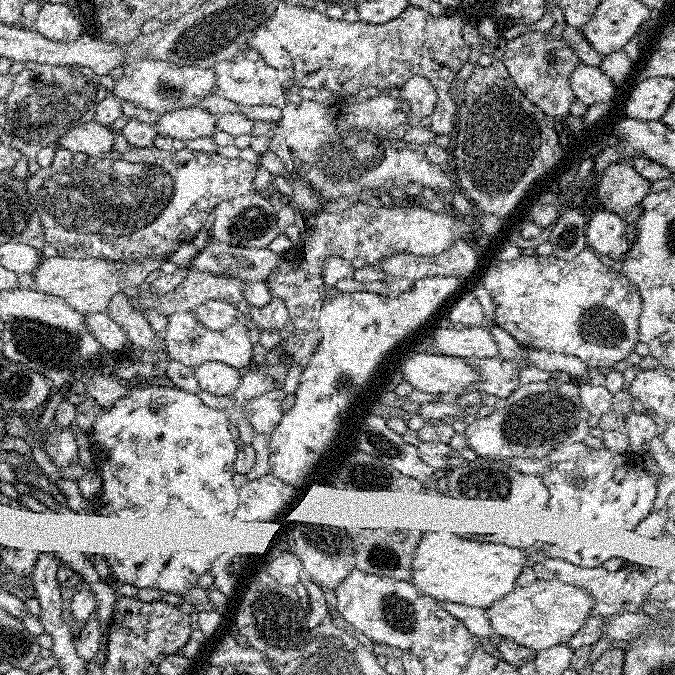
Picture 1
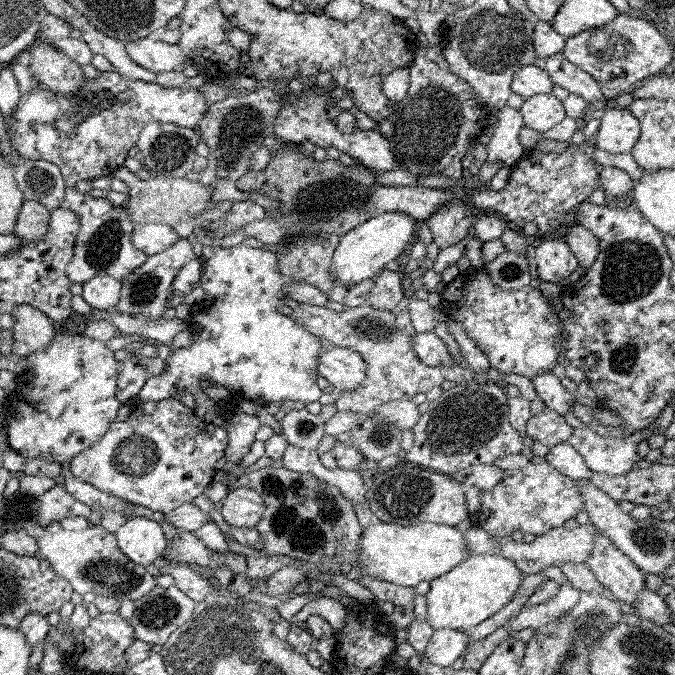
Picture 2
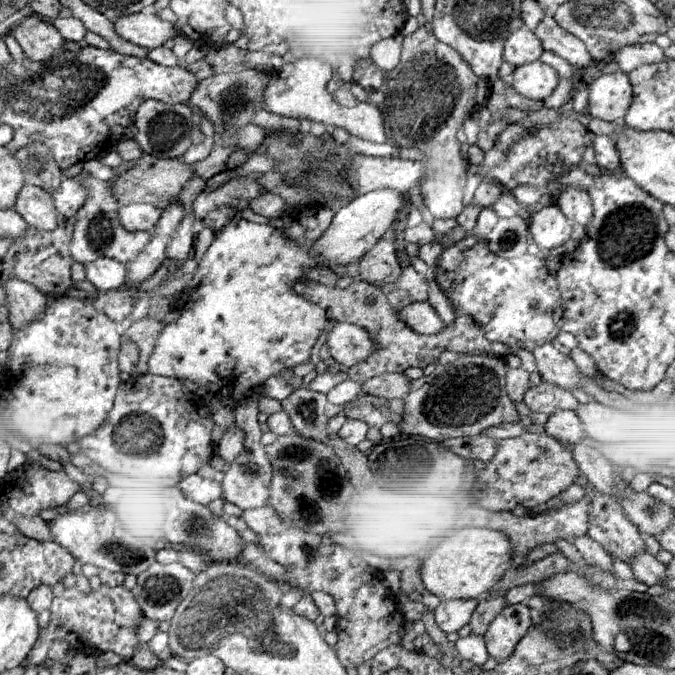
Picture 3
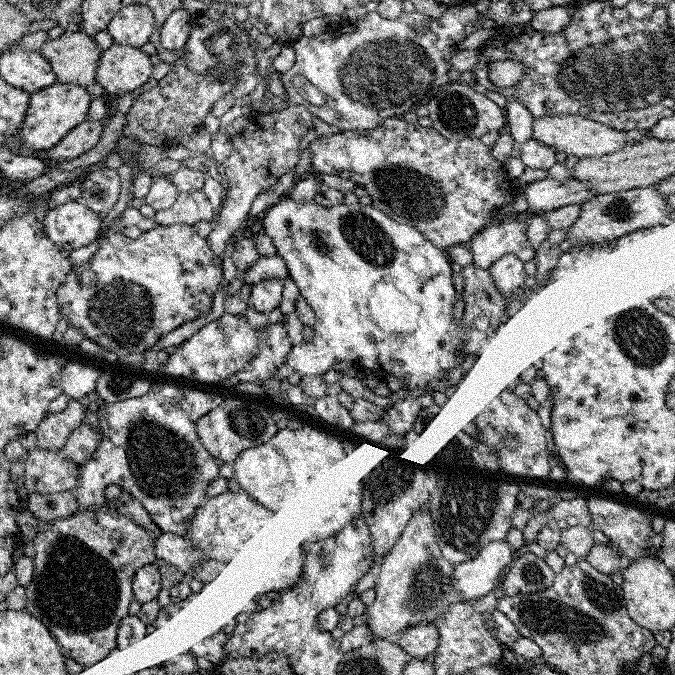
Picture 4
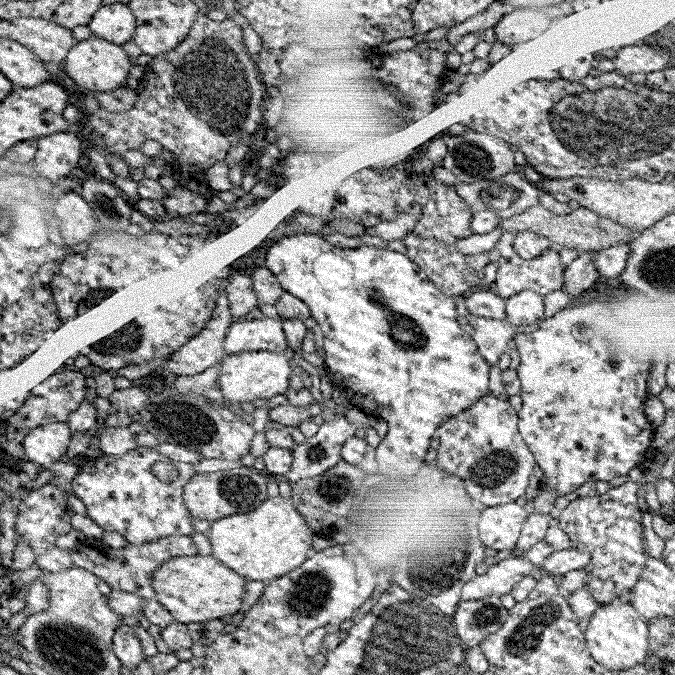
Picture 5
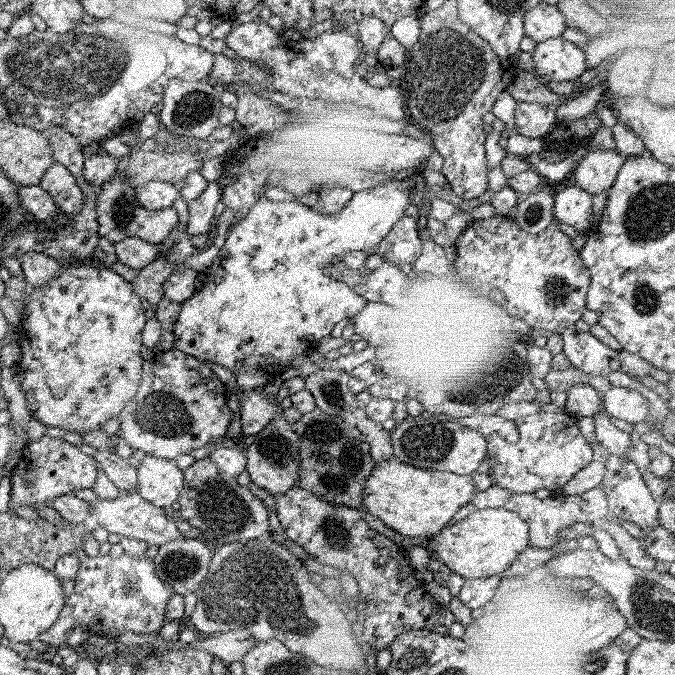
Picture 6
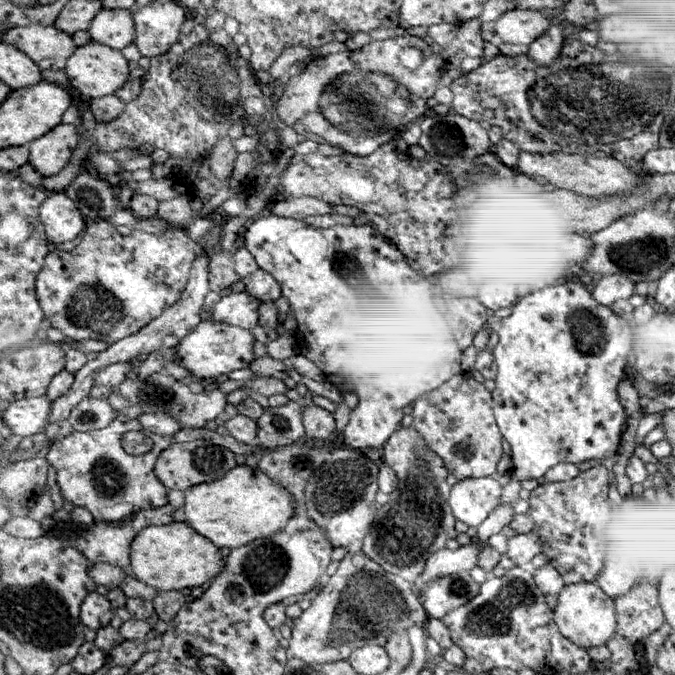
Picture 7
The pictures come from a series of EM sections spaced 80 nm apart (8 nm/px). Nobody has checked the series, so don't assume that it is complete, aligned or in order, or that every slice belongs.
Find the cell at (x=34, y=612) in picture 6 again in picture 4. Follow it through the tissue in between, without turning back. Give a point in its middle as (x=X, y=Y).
(x=650, y=598)

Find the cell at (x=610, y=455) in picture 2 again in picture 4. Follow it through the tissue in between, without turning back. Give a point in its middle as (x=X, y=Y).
(x=81, y=376)

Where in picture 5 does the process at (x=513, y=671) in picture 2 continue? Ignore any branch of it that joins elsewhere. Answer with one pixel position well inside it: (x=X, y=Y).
(x=126, y=647)

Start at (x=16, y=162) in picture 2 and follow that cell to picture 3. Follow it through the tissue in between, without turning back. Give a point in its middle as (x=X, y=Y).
(x=39, y=168)

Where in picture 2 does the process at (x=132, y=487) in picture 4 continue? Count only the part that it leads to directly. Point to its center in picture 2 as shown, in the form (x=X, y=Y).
(x=533, y=500)

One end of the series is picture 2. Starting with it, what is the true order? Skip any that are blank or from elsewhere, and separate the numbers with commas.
2, 3, 6, 1, 5, 7, 4

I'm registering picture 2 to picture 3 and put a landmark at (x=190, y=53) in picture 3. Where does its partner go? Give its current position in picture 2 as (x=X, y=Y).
(x=196, y=78)

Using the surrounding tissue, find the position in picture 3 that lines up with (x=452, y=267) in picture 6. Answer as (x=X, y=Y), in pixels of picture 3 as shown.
(x=428, y=289)

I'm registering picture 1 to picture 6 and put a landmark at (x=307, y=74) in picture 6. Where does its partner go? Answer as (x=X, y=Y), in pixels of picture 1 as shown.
(x=358, y=150)

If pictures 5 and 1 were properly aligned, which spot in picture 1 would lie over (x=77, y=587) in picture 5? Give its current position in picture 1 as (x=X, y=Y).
(x=655, y=610)

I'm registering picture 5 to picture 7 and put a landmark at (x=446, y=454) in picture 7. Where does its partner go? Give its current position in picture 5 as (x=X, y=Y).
(x=475, y=476)

